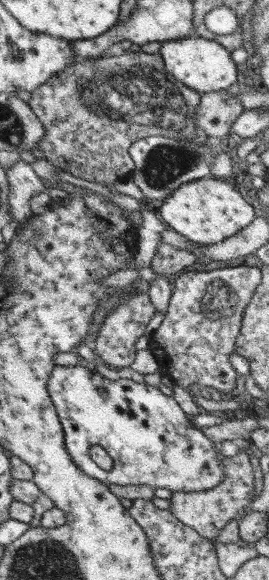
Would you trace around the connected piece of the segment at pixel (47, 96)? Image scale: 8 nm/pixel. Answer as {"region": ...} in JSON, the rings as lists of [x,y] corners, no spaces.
{"region":[[[119,42],[90,61],[75,62],[67,70],[51,75],[50,79],[30,93],[27,105],[45,130],[42,138],[37,141],[37,147],[45,160],[75,177],[103,184],[129,177],[133,164],[127,150],[136,139],[155,135],[196,139],[203,132],[194,124],[194,113],[199,100],[200,93],[184,87],[165,72],[158,53],[150,52],[149,48],[131,53],[124,51]]]}

